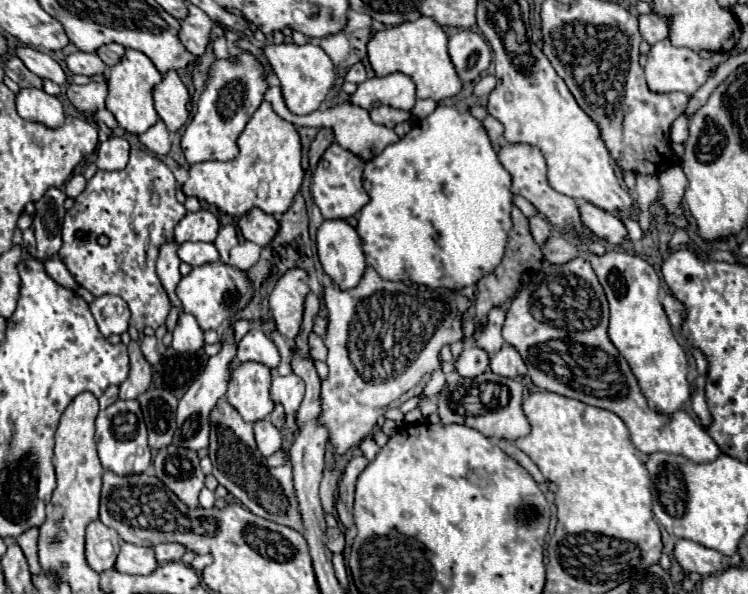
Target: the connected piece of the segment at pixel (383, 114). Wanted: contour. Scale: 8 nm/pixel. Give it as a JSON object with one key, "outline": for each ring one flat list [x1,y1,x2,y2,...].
{"outline":[[390,106,372,108,372,110,370,110,370,116,372,116,372,120,374,120,376,124,384,124,384,126,388,126,388,128,394,128,396,124,400,124,400,122,412,118,410,112,396,110,396,108,390,108]]}

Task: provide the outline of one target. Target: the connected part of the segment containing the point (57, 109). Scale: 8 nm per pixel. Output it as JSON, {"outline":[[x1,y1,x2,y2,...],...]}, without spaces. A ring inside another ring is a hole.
{"outline":[[20,88,16,94,16,110,22,118,42,122,44,126,60,126,64,120,62,104,56,96,46,94,42,88]]}

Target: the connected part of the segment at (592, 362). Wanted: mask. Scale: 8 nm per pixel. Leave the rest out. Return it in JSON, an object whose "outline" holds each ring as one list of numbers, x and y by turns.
{"outline":[[584,258,568,264,544,264,524,288,512,298,506,312,502,336,526,362,530,380,548,392,576,398,584,404,610,410,622,418,632,444,652,454,658,450,682,454,692,462,710,462,720,454,716,442,684,410,676,416,660,416,646,404,638,382,608,338,608,302,604,290]]}

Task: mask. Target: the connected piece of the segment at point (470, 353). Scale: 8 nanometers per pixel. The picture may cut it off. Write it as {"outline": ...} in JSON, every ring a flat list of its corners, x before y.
{"outline":[[478,346,464,348,456,358,454,368,462,378,476,378,488,368,488,354]]}

